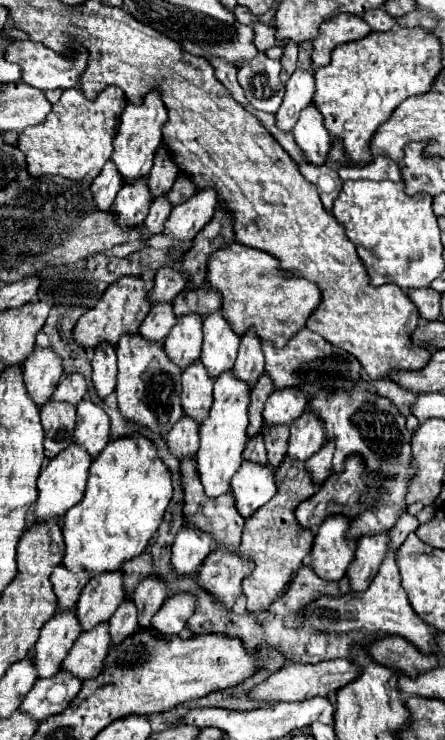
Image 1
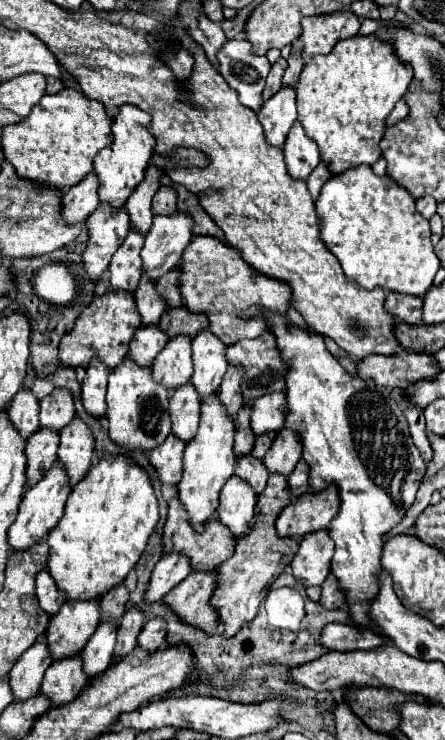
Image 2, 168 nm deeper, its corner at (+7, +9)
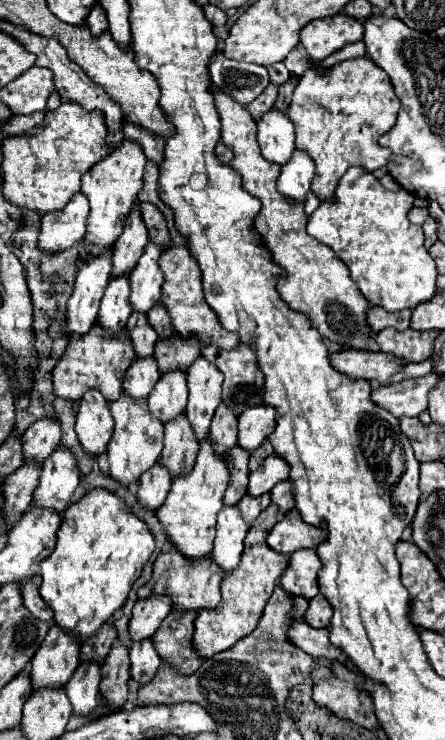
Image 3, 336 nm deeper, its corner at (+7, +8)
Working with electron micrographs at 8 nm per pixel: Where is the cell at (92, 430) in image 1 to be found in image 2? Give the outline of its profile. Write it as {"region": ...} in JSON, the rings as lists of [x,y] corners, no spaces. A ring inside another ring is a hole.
{"region":[[[73,419],[61,429],[61,445],[57,451],[59,463],[65,465],[71,485],[79,483],[95,457],[95,439],[91,427],[83,419]]]}

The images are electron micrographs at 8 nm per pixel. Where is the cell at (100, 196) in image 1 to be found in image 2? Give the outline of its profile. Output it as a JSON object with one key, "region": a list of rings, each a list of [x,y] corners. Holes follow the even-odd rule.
{"region":[[[89,173],[81,183],[63,193],[63,219],[65,223],[85,221],[99,205],[97,199],[97,175]]]}

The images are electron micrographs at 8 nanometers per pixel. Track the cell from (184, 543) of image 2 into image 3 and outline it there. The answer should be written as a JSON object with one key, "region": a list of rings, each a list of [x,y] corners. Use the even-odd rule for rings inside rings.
{"region":[[[173,546],[165,554],[159,554],[153,566],[153,594],[165,594],[171,598],[171,610],[177,612],[199,612],[199,610],[211,610],[217,608],[221,602],[219,596],[219,584],[223,580],[223,570],[209,560],[209,556],[203,556],[199,560],[187,560],[181,556],[181,552]]]}

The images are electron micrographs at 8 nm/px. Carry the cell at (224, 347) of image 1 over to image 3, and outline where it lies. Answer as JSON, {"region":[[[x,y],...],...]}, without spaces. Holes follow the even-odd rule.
{"region":[[[197,358],[187,370],[189,404],[185,416],[199,442],[209,434],[211,418],[221,402],[221,384],[223,376],[219,368],[205,358]]]}

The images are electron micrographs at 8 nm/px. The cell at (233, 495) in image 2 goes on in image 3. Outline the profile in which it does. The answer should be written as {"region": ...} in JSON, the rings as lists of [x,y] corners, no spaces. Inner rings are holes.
{"region":[[[225,506],[219,512],[215,546],[209,556],[215,564],[219,564],[219,568],[223,568],[223,572],[231,572],[239,566],[247,530],[249,530],[249,524],[241,518],[241,512],[237,508]]]}

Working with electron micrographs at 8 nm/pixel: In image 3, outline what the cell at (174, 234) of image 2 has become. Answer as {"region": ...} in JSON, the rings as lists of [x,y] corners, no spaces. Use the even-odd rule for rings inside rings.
{"region":[[[147,244],[143,256],[129,274],[129,286],[131,286],[129,304],[133,304],[133,312],[147,314],[155,304],[159,304],[161,284],[165,280],[165,276],[157,266],[161,254],[163,254],[161,246]]]}

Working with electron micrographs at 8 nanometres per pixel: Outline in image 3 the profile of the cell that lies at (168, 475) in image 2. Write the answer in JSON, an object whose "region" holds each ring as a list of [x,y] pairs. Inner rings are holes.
{"region":[[[155,464],[151,470],[147,470],[141,476],[141,486],[139,486],[137,498],[139,498],[141,506],[155,510],[165,502],[169,488],[171,488],[171,476],[169,476],[167,468],[163,468],[161,464]]]}

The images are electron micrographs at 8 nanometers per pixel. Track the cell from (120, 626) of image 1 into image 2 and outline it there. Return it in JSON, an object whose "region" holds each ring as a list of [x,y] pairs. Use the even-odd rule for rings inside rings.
{"region":[[[111,619],[101,621],[97,631],[89,639],[89,643],[85,645],[85,651],[81,657],[83,657],[83,669],[89,679],[99,675],[101,671],[105,671],[105,667],[109,667],[113,647],[115,647],[117,627],[119,627],[117,621],[111,621]]]}

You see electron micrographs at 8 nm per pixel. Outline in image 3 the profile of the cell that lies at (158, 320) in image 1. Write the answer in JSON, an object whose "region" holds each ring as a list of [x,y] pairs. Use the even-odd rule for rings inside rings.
{"region":[[[153,356],[135,360],[125,374],[123,392],[129,398],[145,400],[149,392],[153,390],[153,384],[157,384],[157,380],[159,380],[159,370],[157,370],[157,362]]]}

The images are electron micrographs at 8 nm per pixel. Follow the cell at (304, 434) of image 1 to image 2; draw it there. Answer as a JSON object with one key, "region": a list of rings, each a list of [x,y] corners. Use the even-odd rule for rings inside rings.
{"region":[[[281,429],[277,433],[271,449],[263,457],[263,463],[271,473],[289,475],[295,469],[299,459],[301,459],[301,439],[297,439],[297,435],[293,435],[293,431]]]}

